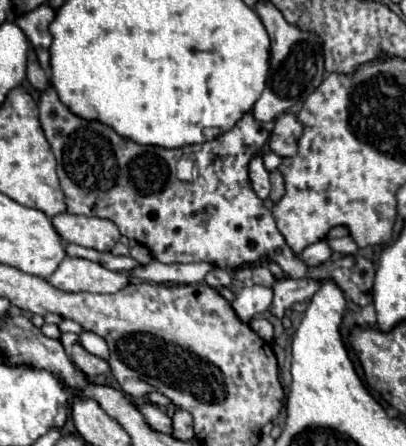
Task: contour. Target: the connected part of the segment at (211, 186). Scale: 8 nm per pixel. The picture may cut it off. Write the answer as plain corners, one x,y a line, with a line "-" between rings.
49,86
39,98
39,120
45,130
47,142
53,148
53,154
57,158
57,176
61,190
65,194
65,204
69,214
81,214
81,216
97,216
107,218
117,224
119,232
127,236
129,240
137,240
139,244
147,246
151,256
163,264
175,264
175,262
209,262
223,270
235,272
243,264
255,264
259,260
271,260
281,266
281,270
299,280
299,278
311,278
317,282
331,280
335,282
347,298
351,298
359,306
367,306
373,300
373,276
375,266
365,260
363,256
343,256
341,260
333,262
331,266
307,266
285,242
281,232
275,226
275,218
269,208
263,206
263,200
253,194
251,182
249,182
249,162
263,152
263,146
269,140
269,132
257,124
251,112
247,112
229,132
217,136
211,142
205,142
201,146
189,146
185,148
185,154
193,158
193,170
191,170
191,182
185,184
175,176
175,164
181,158
183,150
167,150
159,146
141,146
133,140
127,140
119,136
113,128
101,124
83,120
67,110
65,104
57,98
57,92

